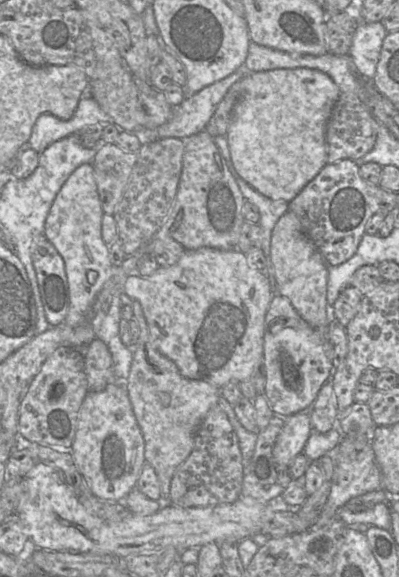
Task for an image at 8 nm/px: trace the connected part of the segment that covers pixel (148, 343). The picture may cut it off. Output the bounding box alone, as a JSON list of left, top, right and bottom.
[123,301,221,501]

